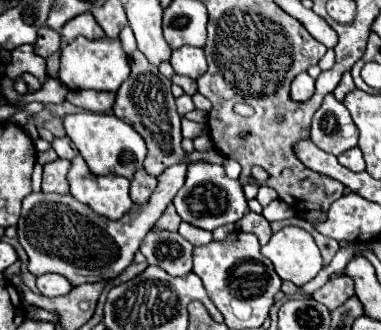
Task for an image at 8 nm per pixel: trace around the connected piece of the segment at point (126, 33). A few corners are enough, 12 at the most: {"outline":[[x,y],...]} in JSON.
{"outline":[[130,26],[120,32],[126,54],[136,50],[136,40]]}

